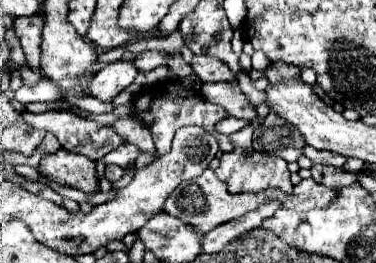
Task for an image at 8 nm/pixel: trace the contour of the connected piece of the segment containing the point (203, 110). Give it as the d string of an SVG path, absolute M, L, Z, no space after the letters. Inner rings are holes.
M164 81L152 87L146 87L148 91L138 95L138 103L136 103L136 115L140 121L144 121L154 137L154 145L158 155L166 155L170 151L170 143L172 143L172 135L176 133L176 129L184 127L184 125L198 125L204 127L206 131L216 135L216 123L224 117L228 117L228 113L224 111L224 107L208 103L204 97L200 97L198 93L188 93L188 91L178 91L184 89L178 81Z

